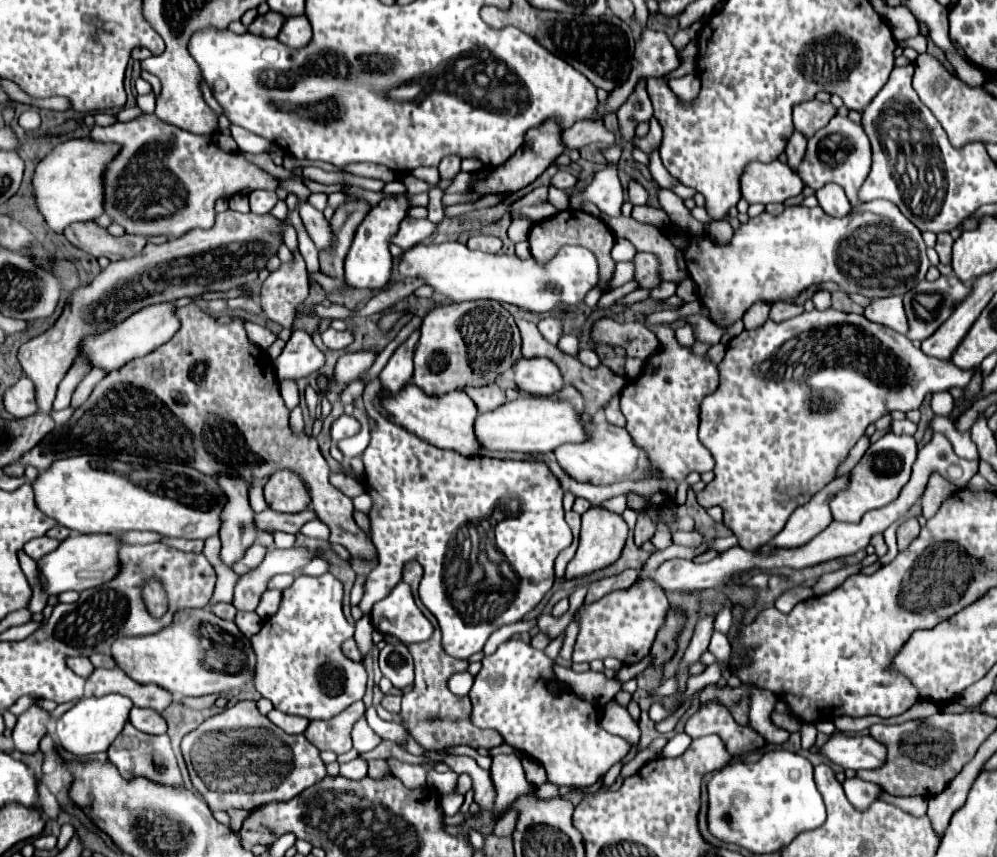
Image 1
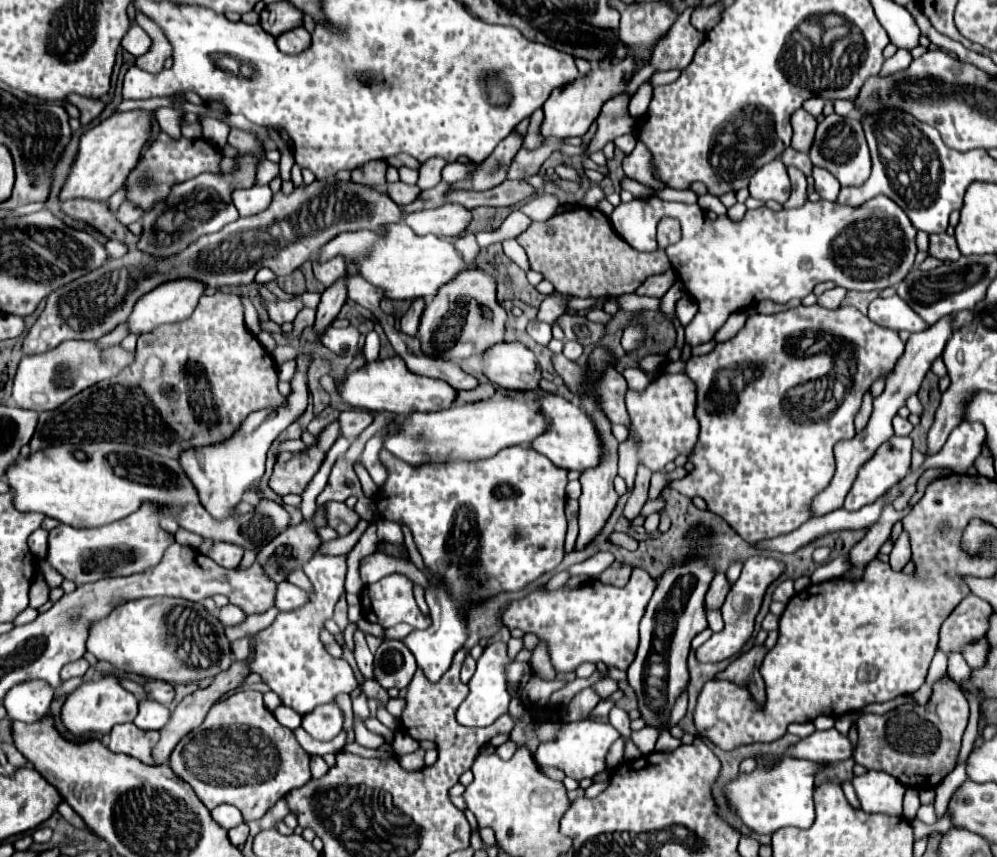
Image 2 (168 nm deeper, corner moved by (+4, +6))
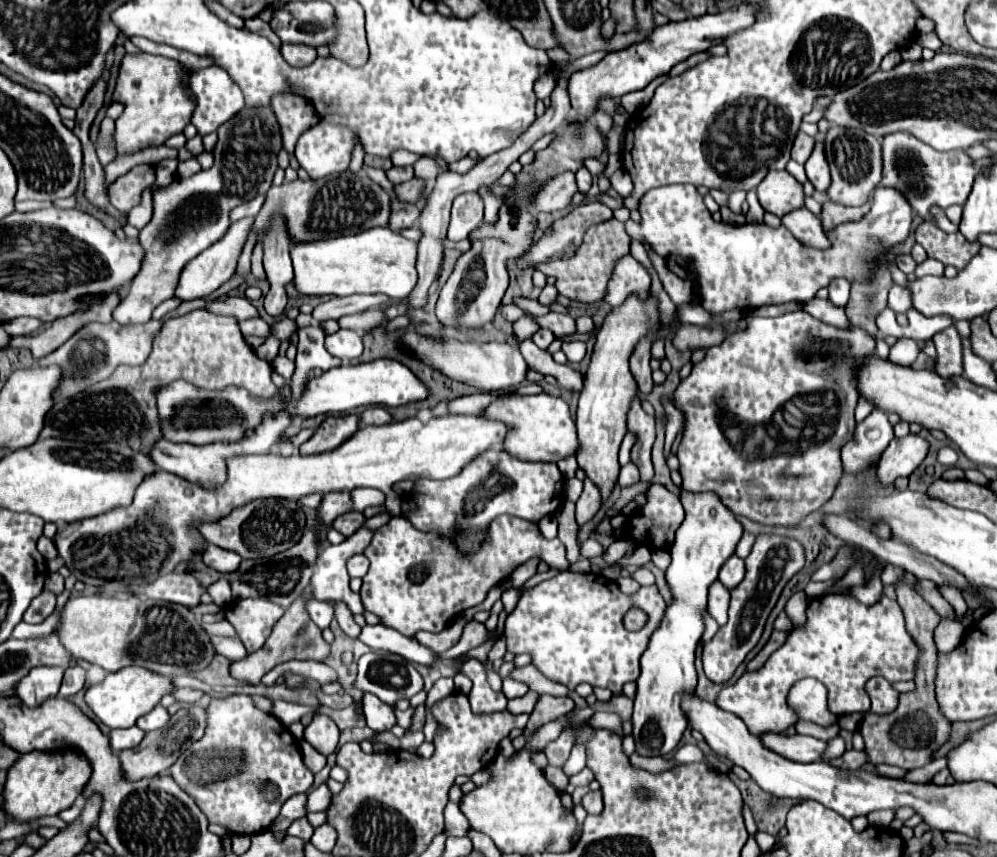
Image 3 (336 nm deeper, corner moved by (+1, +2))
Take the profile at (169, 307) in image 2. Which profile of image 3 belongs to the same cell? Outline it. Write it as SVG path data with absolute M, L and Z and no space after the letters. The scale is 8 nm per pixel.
M245 217L241 221L231 223L231 227L223 235L223 239L219 239L217 243L213 243L211 247L207 247L203 253L199 253L195 259L191 259L185 265L183 273L181 273L181 279L179 279L175 295L181 297L183 301L193 301L193 299L199 299L203 295L213 293L219 285L223 285L235 273L235 269L237 269L237 259L239 259L239 255L243 251L243 245L245 245L247 235L249 235L249 231L253 227L253 221L255 221L253 217Z

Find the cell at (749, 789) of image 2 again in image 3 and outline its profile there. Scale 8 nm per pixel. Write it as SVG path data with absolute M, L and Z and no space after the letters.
M851 749L851 751L845 751L839 759L833 759L831 765L853 771L853 769L859 769L861 765L865 765L867 761L869 761L869 757L867 757L865 751L855 751L855 749Z

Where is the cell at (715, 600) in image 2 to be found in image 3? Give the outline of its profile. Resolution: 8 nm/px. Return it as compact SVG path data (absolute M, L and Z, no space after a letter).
M733 555L733 557L729 557L729 559L725 561L725 565L721 567L721 571L719 571L719 581L725 583L725 587L733 589L733 587L737 587L737 585L743 581L743 575L745 575L745 561L743 561L741 557Z

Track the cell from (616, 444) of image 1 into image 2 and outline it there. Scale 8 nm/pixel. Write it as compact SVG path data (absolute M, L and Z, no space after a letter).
M560 395L542 397L540 407L542 407L542 413L546 413L552 419L552 425L550 425L550 433L544 433L542 437L538 437L538 441L534 441L532 447L538 453L546 455L556 467L562 467L566 471L582 473L586 469L598 467L600 461L604 459L604 445L592 417L586 411L582 411L582 407L578 407L572 401L566 401Z

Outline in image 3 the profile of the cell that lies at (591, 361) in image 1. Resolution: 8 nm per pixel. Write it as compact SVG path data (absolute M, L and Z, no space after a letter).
M563 343L561 349L567 355L569 363L579 363L585 357L585 343Z

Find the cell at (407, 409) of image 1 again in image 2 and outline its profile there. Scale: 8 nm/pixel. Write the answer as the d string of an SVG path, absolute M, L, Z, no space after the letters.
M398 355L384 359L384 361L366 363L362 369L350 373L342 383L340 395L342 395L342 401L350 403L356 409L366 409L372 413L388 411L388 413L396 413L400 417L408 417L416 411L430 413L430 411L438 411L438 409L448 409L458 399L458 391L454 387L450 387L446 381L416 375L416 373L408 371L404 361Z

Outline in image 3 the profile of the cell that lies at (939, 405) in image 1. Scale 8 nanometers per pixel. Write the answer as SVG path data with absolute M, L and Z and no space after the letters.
M951 325L949 329L937 333L933 337L933 343L937 347L935 371L943 377L961 375L963 373L963 349L961 349L961 337L957 329Z

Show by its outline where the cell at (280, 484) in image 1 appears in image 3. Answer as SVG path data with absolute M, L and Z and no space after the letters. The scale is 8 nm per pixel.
M343 415L343 417L327 417L315 435L301 445L301 453L325 453L341 445L341 441L349 439L359 429L359 415Z

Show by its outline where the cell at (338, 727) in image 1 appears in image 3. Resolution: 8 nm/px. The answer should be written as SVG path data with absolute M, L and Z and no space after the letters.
M315 713L311 725L305 727L305 741L311 743L325 757L337 749L339 743L339 727L327 715Z

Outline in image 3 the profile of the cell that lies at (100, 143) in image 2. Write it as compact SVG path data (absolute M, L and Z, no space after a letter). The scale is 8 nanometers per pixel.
M125 53L115 81L113 101L125 103L117 119L117 149L119 153L131 153L143 147L161 145L171 135L183 133L191 123L197 99L189 93L189 71L179 61L149 53Z

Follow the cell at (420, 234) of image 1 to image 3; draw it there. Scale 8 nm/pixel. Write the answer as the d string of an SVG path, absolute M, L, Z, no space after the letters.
M463 193L453 201L447 239L453 242L467 239L469 233L481 223L483 223L483 201L479 193Z

